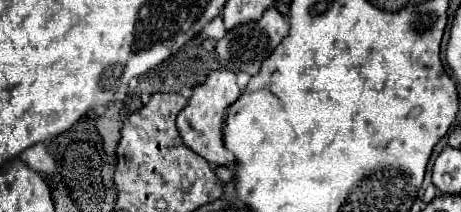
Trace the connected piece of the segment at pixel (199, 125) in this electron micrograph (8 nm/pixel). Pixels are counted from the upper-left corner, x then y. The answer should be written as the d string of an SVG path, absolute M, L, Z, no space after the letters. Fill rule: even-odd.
M214 70L208 74L204 84L194 86L194 94L188 100L188 106L184 108L184 112L180 112L176 126L178 132L184 140L184 144L192 150L198 152L198 156L202 156L206 162L214 164L214 166L236 166L236 158L232 156L230 150L224 148L224 138L222 138L222 124L226 118L226 110L230 104L234 104L240 98L240 88L236 84L236 74L230 70Z

